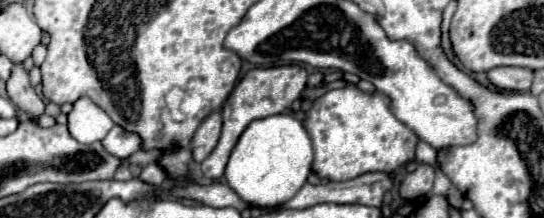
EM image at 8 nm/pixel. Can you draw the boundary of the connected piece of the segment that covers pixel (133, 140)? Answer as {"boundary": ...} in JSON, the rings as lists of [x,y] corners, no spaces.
{"boundary":[[[115,125],[107,137],[101,141],[103,147],[117,159],[127,159],[129,155],[133,155],[135,151],[139,151],[139,137],[135,133],[129,133],[125,129],[121,129],[119,125]]]}

